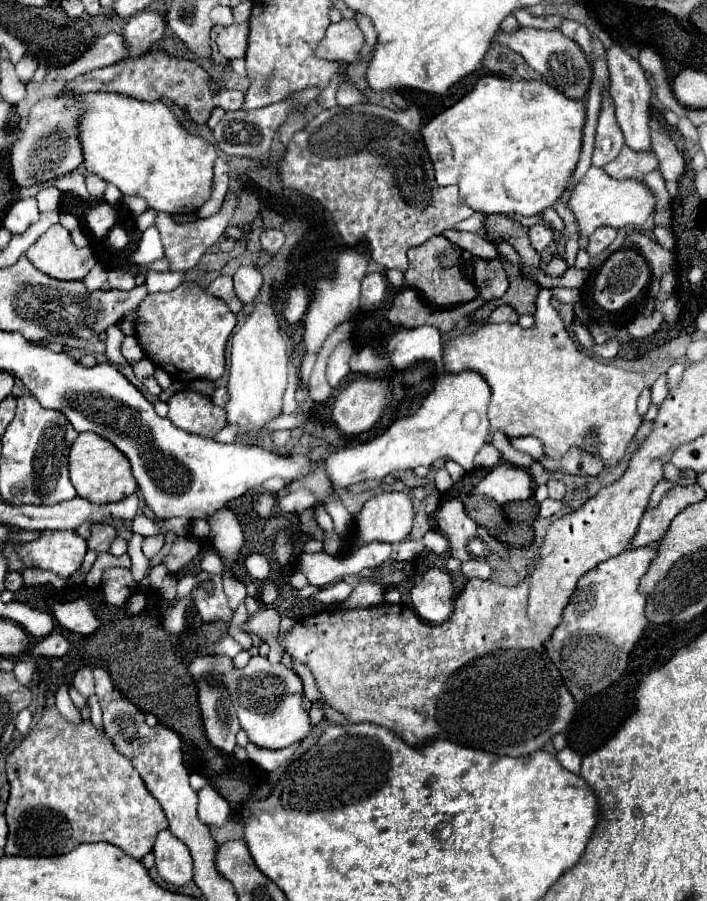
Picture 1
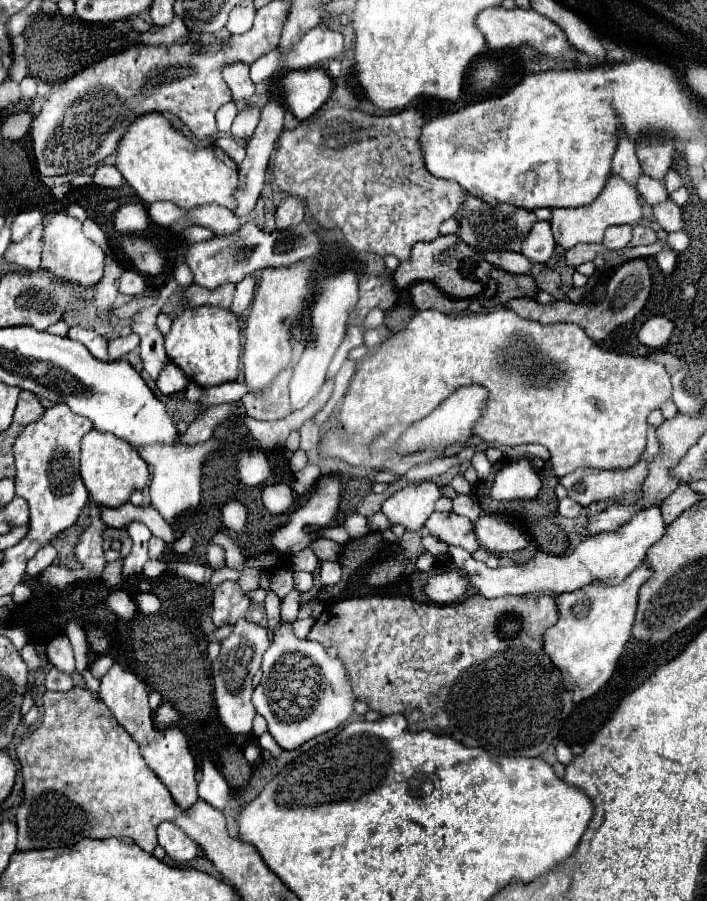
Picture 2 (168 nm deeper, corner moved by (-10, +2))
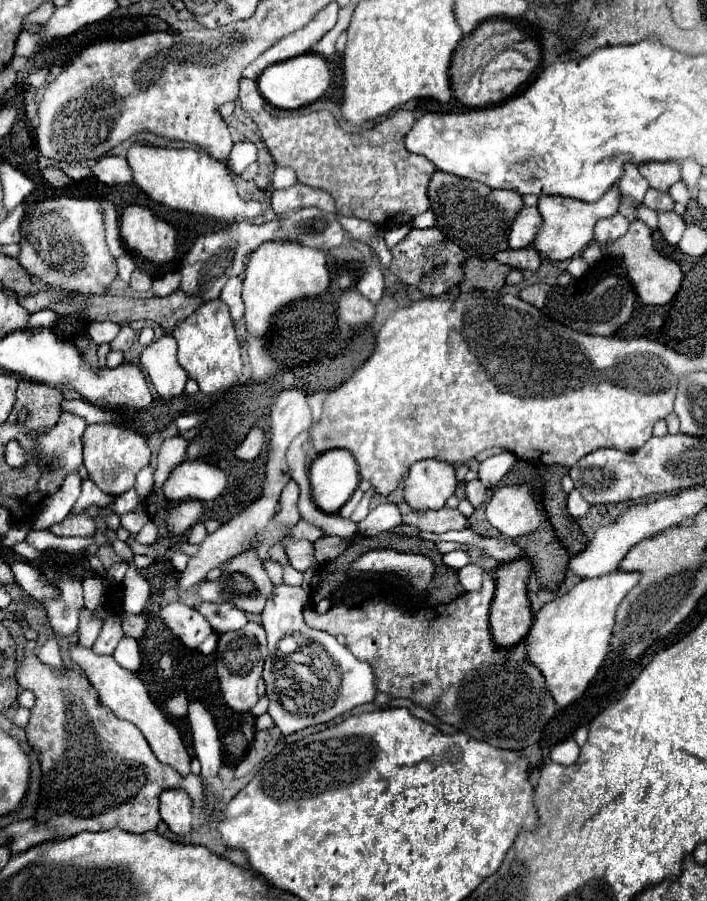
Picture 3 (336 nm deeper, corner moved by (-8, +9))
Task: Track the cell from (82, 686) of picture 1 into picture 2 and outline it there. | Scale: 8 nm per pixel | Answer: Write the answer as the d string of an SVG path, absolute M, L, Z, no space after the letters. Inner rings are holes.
M102 655L102 657L98 657L98 659L92 663L90 671L92 671L92 675L94 675L96 679L100 679L100 677L112 667L112 663L114 663L114 659L112 659L110 655Z

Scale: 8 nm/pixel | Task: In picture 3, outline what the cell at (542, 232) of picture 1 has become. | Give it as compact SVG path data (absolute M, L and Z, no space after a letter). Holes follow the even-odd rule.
M522 206L522 210L518 210L514 224L510 228L510 236L508 236L510 248L530 246L540 224L542 224L542 218L538 214L538 208L536 206Z

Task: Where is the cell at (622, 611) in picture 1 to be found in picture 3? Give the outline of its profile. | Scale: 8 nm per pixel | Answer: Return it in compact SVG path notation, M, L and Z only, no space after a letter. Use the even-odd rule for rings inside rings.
M612 572L598 580L582 580L566 596L548 602L536 614L534 626L526 636L526 656L542 672L558 708L566 708L580 698L596 676L610 648L608 640L614 628L616 608L638 580L638 572Z

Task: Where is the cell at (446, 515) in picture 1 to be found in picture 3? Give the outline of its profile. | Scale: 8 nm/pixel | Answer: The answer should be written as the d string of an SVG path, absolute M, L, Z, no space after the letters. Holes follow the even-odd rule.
M440 508L440 510L426 510L426 512L410 512L402 516L400 526L410 526L424 532L448 532L448 530L462 530L468 528L468 520L452 508Z

